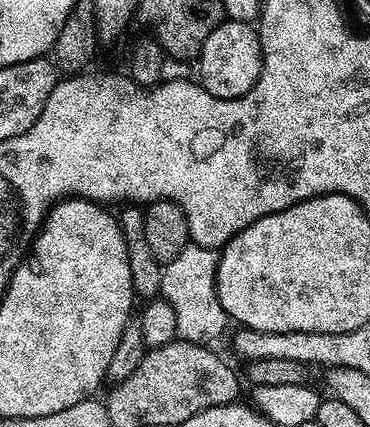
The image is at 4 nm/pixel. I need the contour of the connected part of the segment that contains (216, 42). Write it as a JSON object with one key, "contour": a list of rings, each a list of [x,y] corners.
{"contour":[[[224,20],[216,27],[213,35],[205,39],[201,47],[197,64],[199,64],[198,84],[209,95],[217,99],[237,99],[243,97],[257,83],[263,70],[264,42],[260,34],[246,21]]]}

